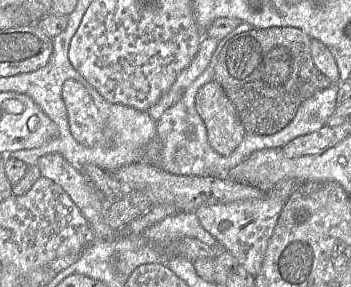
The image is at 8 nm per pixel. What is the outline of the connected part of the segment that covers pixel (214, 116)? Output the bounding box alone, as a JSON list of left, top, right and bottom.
[195,80,245,156]

